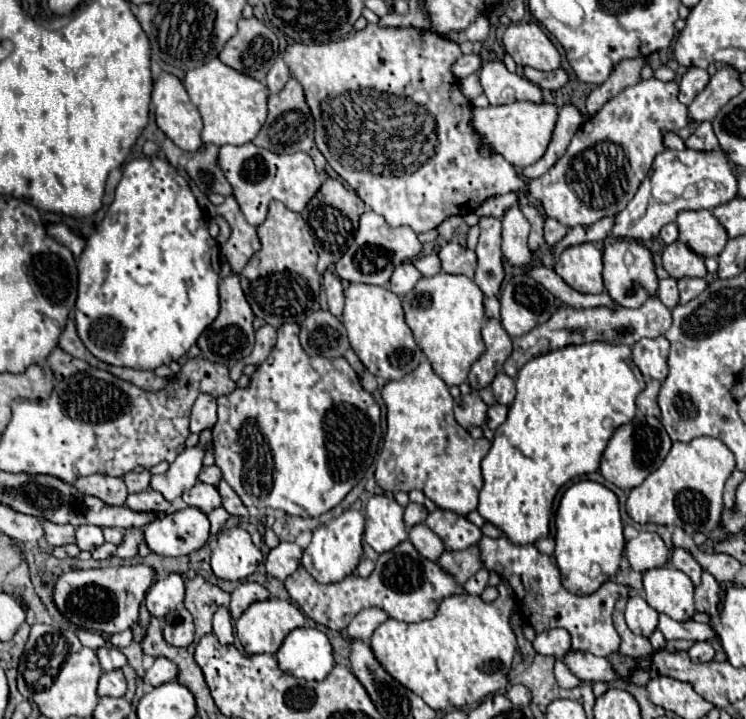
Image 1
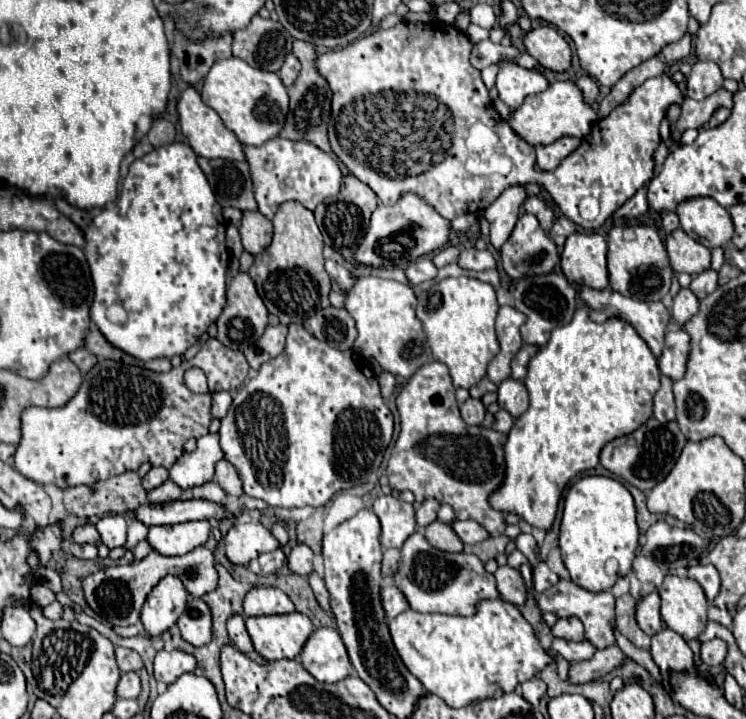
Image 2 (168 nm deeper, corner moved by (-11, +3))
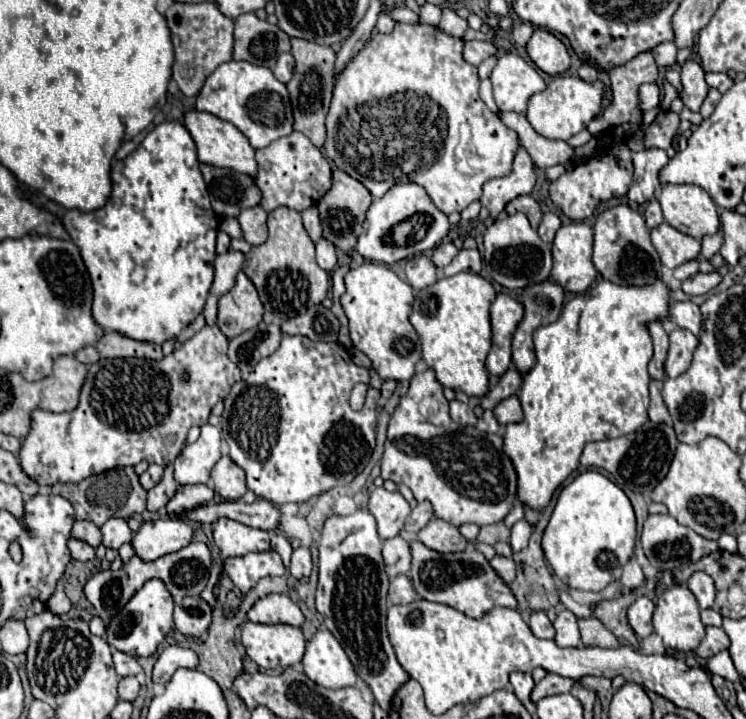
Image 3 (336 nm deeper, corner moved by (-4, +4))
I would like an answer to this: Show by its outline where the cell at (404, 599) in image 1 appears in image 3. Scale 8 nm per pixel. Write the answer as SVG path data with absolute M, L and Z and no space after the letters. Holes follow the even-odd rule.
M411 541L411 553L413 553L411 579L417 593L423 599L445 603L473 619L481 619L495 607L517 609L517 599L511 593L509 585L497 575L497 571L489 565L489 561L479 551L473 549L473 545L469 545L469 549L463 553L443 555L433 549L427 549L425 545L421 545L421 541ZM459 557L461 557L461 565L459 565Z

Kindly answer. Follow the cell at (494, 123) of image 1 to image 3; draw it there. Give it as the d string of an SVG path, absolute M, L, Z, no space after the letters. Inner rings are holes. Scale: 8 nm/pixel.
M561 75L555 77L545 91L535 93L529 99L529 107L527 107L527 119L533 125L533 129L537 129L537 133L541 133L547 139L561 139L567 141L569 137L577 135L579 131L583 131L587 127L587 123L591 119L595 119L597 115L601 115L601 101L605 95L605 85L603 81L583 81L581 77L569 77L569 75Z

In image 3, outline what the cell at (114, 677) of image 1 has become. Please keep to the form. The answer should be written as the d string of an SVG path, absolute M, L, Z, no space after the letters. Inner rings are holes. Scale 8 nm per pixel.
M123 677L119 679L119 697L125 701L135 701L135 697L139 695L141 683L137 681L137 677Z

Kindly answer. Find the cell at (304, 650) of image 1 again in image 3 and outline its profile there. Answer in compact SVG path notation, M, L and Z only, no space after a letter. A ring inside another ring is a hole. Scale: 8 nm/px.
M319 629L307 643L303 667L311 681L327 689L351 687L357 679L355 667L329 629Z

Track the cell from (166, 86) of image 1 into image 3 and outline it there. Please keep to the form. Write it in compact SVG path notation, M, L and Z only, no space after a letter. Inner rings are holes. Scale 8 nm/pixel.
M191 111L185 115L185 127L189 129L189 133L197 145L197 157L201 163L207 163L213 167L223 167L223 169L233 169L233 171L245 173L249 177L257 175L255 149L251 147L249 139L235 125L221 121L219 117L209 115L209 113Z

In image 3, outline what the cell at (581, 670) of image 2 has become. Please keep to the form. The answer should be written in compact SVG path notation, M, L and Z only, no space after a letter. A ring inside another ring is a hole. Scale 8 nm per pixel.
M547 675L543 681L539 681L535 687L533 687L533 693L531 693L531 701L537 703L539 699L543 697L549 697L549 695L557 695L557 693L567 693L571 689L575 681L573 679L567 679L567 677L557 677L557 675Z

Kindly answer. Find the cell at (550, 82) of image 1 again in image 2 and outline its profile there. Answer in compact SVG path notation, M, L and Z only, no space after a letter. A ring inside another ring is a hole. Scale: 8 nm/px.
M490 40L474 44L472 56L470 56L470 62L474 68L482 70L482 68L498 64L502 60L504 62L516 62L528 70L542 70L542 64L536 58L532 58L528 52L518 52L518 48L514 48L514 46L504 48L502 44L494 44Z

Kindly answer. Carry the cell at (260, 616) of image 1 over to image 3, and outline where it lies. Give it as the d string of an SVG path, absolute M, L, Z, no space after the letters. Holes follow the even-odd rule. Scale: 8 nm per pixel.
M243 623L241 627L241 643L245 645L247 657L251 657L263 669L285 669L303 659L305 653L305 639L299 627L291 625L257 625L257 623Z

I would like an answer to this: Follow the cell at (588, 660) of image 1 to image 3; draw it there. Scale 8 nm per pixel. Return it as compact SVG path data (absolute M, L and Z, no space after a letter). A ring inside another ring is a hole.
M533 611L531 619L529 619L529 627L533 631L535 637L541 639L553 639L553 623L549 621L545 611Z

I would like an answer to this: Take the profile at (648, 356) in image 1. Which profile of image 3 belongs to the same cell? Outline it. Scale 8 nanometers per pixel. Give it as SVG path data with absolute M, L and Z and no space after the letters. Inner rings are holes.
M675 329L669 333L669 341L671 341L671 347L665 361L665 373L669 377L679 377L683 371L689 369L693 353L699 345L699 339L687 329Z

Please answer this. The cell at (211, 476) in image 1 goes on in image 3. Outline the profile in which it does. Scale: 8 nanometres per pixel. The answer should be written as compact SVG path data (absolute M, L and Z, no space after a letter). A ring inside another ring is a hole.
M223 455L211 471L211 485L215 493L223 499L241 499L247 493L245 471L231 461L229 455Z

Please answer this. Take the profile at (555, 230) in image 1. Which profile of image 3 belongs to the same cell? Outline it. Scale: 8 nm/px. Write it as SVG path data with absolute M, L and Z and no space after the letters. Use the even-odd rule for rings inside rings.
M545 213L543 219L541 219L541 223L539 223L539 229L537 229L537 231L539 231L539 237L541 237L545 243L551 243L559 227L561 227L559 215L555 215L555 213Z

